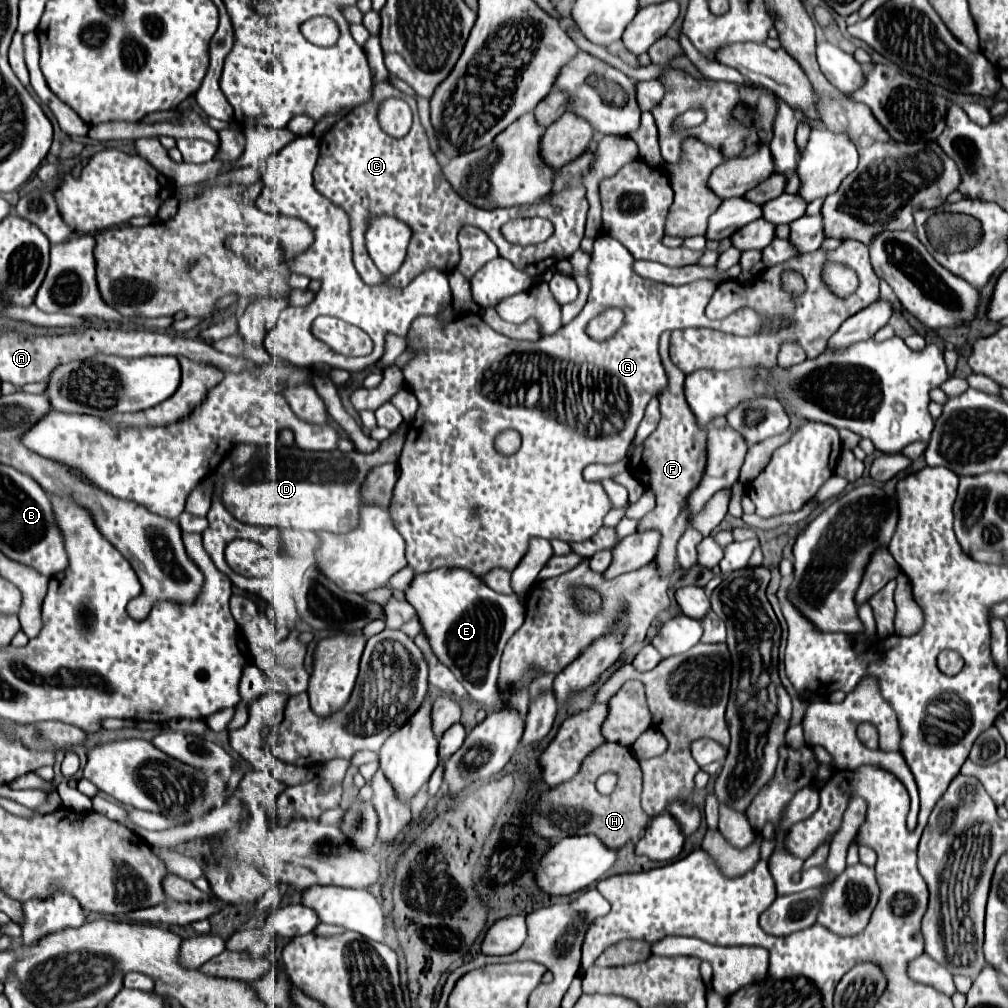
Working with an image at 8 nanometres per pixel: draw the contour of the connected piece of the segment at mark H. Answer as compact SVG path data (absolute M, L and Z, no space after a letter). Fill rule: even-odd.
M607 742L607 746L597 750L597 754L585 762L581 774L577 774L573 782L565 782L565 786L557 786L539 798L531 826L537 834L553 842L569 834L597 834L597 838L601 838L609 848L619 850L627 842L637 842L649 824L649 816L641 808L641 788L643 780L637 758L633 758L629 748L617 742ZM603 772L619 774L617 788L609 796L601 796L595 790L595 780Z

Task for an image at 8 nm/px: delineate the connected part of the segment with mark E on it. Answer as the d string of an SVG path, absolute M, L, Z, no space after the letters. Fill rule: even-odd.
M441 568L429 574L417 574L405 596L415 608L435 656L469 692L473 692L471 696L479 700L489 714L505 708L497 692L499 658L505 642L521 626L515 622L521 622L523 616L507 616L505 596L497 594L479 576L463 568Z

